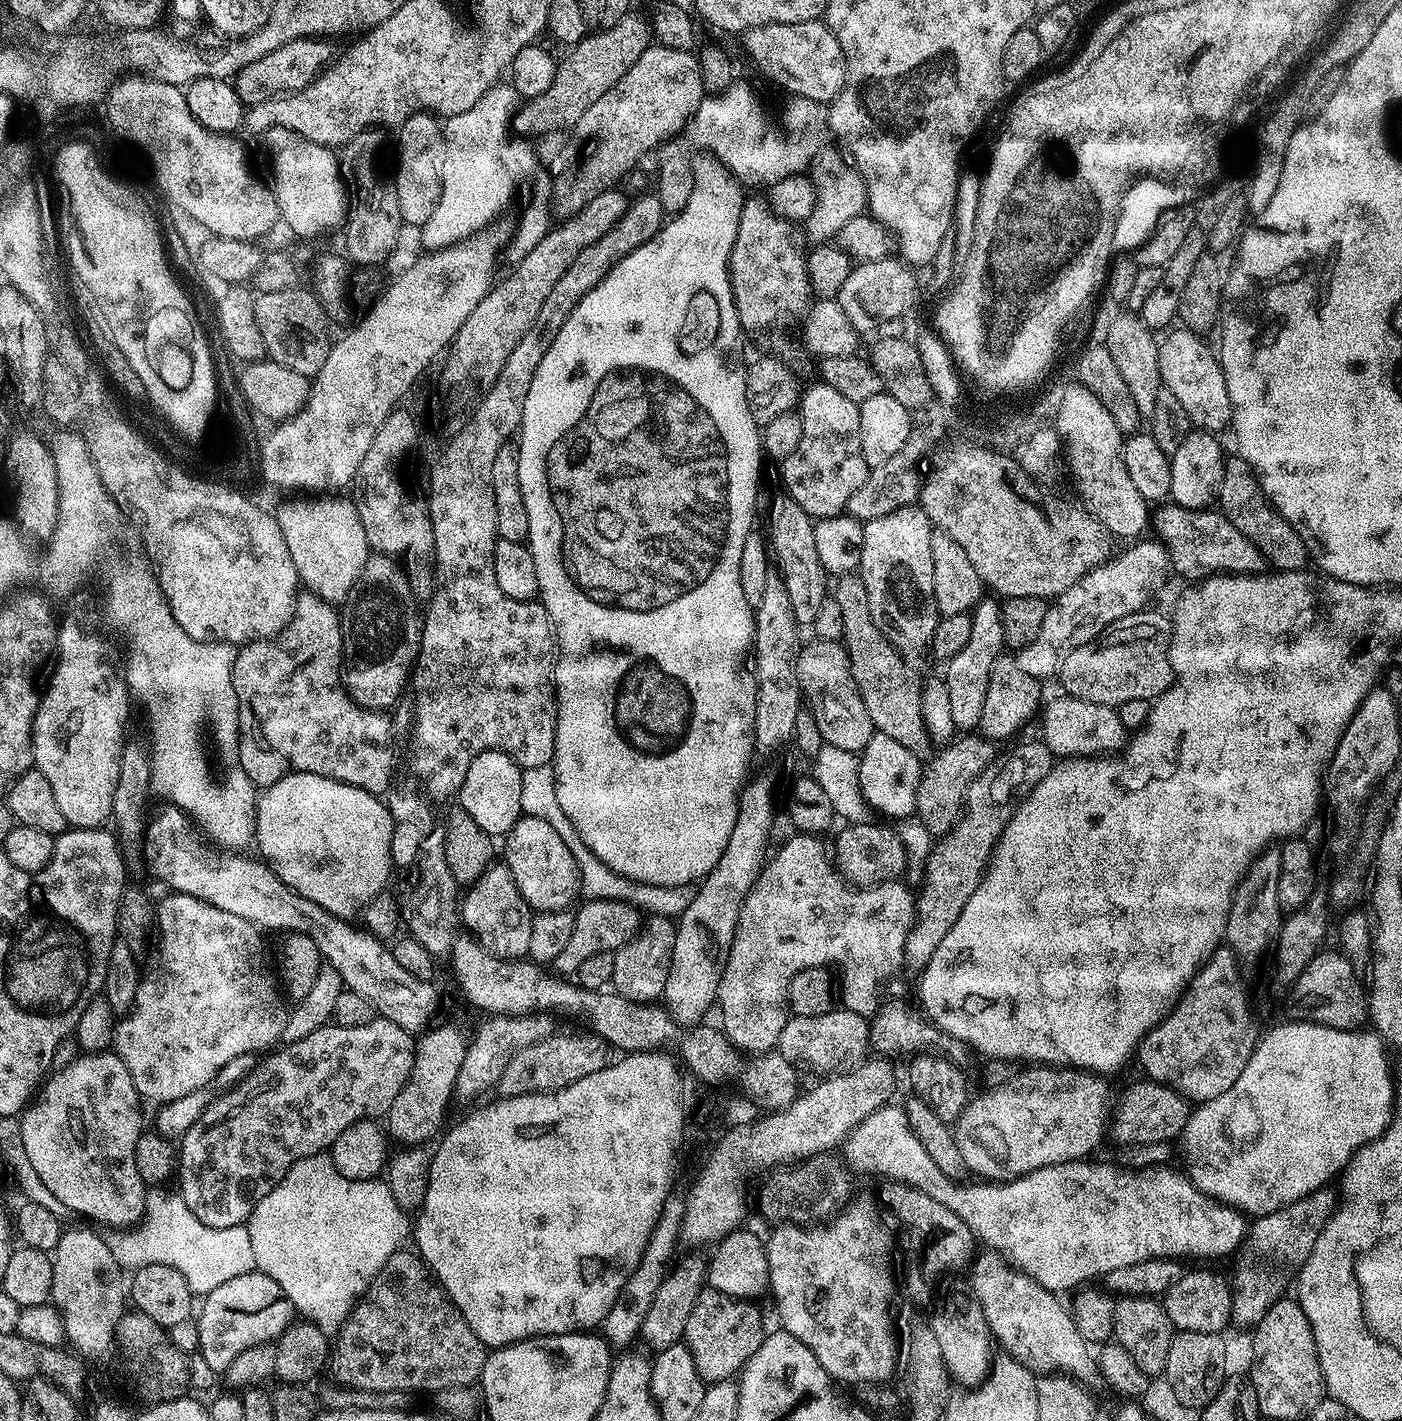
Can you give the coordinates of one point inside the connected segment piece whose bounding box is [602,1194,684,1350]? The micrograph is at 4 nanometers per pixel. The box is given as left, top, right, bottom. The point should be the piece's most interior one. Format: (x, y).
(621, 1328)

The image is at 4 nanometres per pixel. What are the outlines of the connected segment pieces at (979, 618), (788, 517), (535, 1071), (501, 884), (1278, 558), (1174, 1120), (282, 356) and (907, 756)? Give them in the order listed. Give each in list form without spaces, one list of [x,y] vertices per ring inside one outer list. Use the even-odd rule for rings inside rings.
[[[981,599],[972,609],[970,615],[970,638],[952,660],[947,661],[944,672],[944,692],[948,695],[948,716],[952,724],[960,730],[979,729],[982,718],[982,706],[986,702],[986,686],[990,686],[990,670],[1001,655],[1000,648],[1005,647],[1002,630],[1002,614],[1000,604],[995,599]]]
[[[780,494],[772,504],[772,517],[769,518],[768,524],[772,527],[770,544],[774,549],[774,560],[784,578],[786,590],[790,594],[790,606],[794,606],[794,618],[797,624],[810,626],[818,615],[818,609],[822,607],[822,602],[830,588],[829,577],[818,558],[818,546],[814,546],[816,525],[813,517],[808,516],[806,510],[802,510],[802,506],[794,502],[794,498]]]
[[[591,1030],[584,1032],[568,1032],[565,1036],[553,1034],[545,1040],[534,1042],[534,1046],[526,1046],[510,1058],[506,1070],[502,1070],[502,1078],[498,1085],[501,1097],[525,1096],[531,1092],[557,1092],[578,1078],[586,1078],[586,1074],[594,1074],[608,1067],[610,1063],[610,1046],[601,1036]]]
[[[493,862],[473,884],[467,885],[465,894],[458,904],[458,916],[469,933],[490,954],[503,960],[519,960],[527,957],[530,950],[530,926],[534,910],[522,898],[514,874],[507,864]]]
[[[1239,454],[1229,455],[1224,461],[1218,508],[1231,524],[1238,526],[1238,530],[1242,530],[1246,538],[1250,538],[1250,542],[1254,542],[1254,546],[1258,546],[1265,561],[1273,569],[1282,572],[1299,572],[1309,567],[1310,557],[1302,538],[1298,538],[1294,526],[1290,526],[1286,518],[1276,513],[1258,478],[1252,473],[1252,467]]]
[[[1140,1078],[1124,1092],[1120,1101],[1115,1101],[1114,1115],[1110,1120],[1110,1136],[1120,1144],[1160,1144],[1163,1140],[1183,1137],[1184,1127],[1190,1115],[1189,1101],[1179,1092],[1158,1084],[1155,1080]]]
[[[296,287],[259,293],[254,318],[258,318],[258,330],[262,330],[262,342],[266,342],[270,359],[290,370],[298,370],[298,374],[314,378],[322,370],[334,343],[333,337],[328,337],[330,316],[315,291]]]
[[[873,731],[870,742],[866,742],[858,757],[860,792],[868,806],[875,811],[877,808],[886,816],[911,817],[916,810],[916,791],[922,771],[921,757],[910,754],[906,746],[901,746],[896,739],[878,731]]]

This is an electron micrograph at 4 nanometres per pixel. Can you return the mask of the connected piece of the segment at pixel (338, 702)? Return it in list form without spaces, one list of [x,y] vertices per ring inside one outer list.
[[[301,591],[295,598],[294,607],[287,624],[271,638],[265,638],[255,642],[249,642],[237,651],[236,664],[232,668],[232,681],[234,682],[234,694],[238,698],[238,751],[240,753],[240,765],[242,770],[252,779],[257,786],[267,786],[278,782],[289,772],[309,772],[318,774],[322,778],[337,780],[343,784],[349,784],[355,788],[366,790],[372,796],[383,797],[384,791],[392,784],[392,724],[387,720],[383,711],[374,708],[363,708],[361,704],[355,704],[342,683],[342,634],[340,633],[340,617],[337,609],[329,601],[313,592]]]

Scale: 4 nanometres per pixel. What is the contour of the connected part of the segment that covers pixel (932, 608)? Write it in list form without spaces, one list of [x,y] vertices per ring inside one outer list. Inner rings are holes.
[[[919,506],[899,508],[864,524],[858,574],[870,598],[874,626],[909,662],[928,656],[941,614],[934,598],[934,558],[930,554],[932,519]]]

